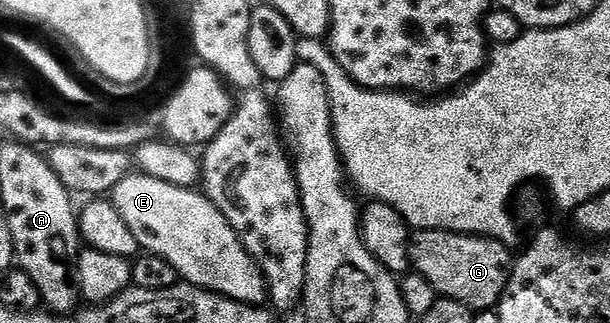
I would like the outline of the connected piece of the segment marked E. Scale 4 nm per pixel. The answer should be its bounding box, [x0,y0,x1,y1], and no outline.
[110,172,268,306]

